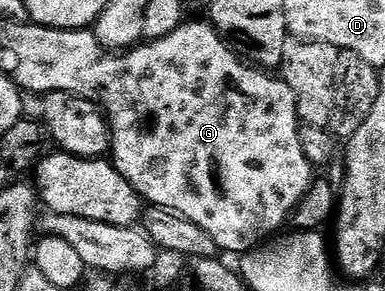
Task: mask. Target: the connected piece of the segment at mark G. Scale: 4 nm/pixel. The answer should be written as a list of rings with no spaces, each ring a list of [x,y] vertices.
[[[185,21],[176,31],[162,36],[156,41],[145,41],[127,52],[116,55],[107,54],[106,47],[96,39],[91,29],[60,30],[41,27],[40,36],[44,40],[39,45],[37,54],[30,57],[30,64],[20,70],[17,85],[25,92],[34,92],[37,96],[53,94],[55,90],[65,90],[76,98],[85,98],[87,102],[96,103],[97,107],[106,115],[112,131],[112,145],[110,147],[110,161],[122,177],[135,188],[145,203],[161,206],[162,211],[188,218],[198,228],[205,229],[213,237],[221,251],[229,250],[233,256],[239,256],[254,246],[261,245],[265,240],[271,239],[276,230],[284,221],[289,221],[290,215],[295,211],[297,204],[304,199],[304,193],[309,190],[314,181],[313,164],[306,158],[302,150],[300,131],[302,123],[300,115],[296,112],[296,94],[287,82],[279,77],[271,78],[254,67],[244,67],[240,58],[231,50],[233,47],[222,37],[215,26],[204,22]]]

